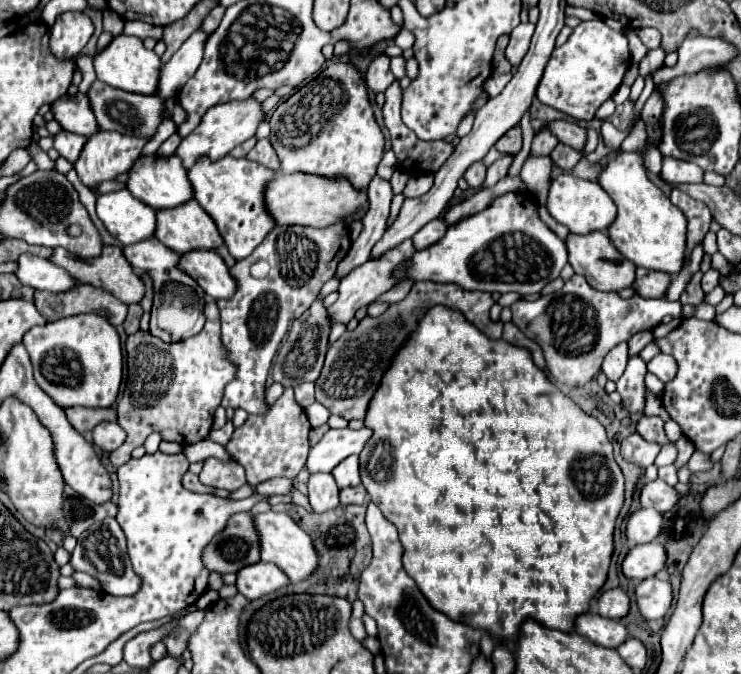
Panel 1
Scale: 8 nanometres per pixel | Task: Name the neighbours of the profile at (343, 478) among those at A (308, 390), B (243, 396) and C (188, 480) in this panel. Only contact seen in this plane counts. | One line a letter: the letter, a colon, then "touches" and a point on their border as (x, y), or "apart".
A: apart
B: apart
C: apart

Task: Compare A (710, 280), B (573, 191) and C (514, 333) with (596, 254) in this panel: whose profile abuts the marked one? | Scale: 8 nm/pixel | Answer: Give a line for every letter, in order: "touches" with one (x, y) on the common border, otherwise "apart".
A: apart
B: touches (588, 232)
C: apart

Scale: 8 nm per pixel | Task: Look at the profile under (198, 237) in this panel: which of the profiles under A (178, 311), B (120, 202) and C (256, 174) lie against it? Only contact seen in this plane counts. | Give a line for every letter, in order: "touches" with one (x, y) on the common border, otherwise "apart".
A: touches (166, 246)
B: touches (155, 223)
C: touches (210, 217)

